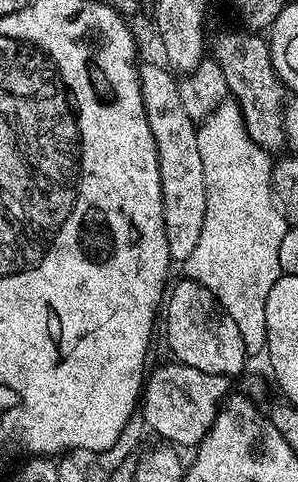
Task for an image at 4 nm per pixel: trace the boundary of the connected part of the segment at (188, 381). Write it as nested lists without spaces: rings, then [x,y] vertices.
[[[170,363],[161,365],[146,377],[141,393],[141,416],[143,412],[144,422],[163,439],[160,441],[171,446],[184,444],[191,450],[201,443],[213,426],[215,416],[228,395],[229,380],[226,376],[210,376],[201,370],[193,370],[193,366]]]

